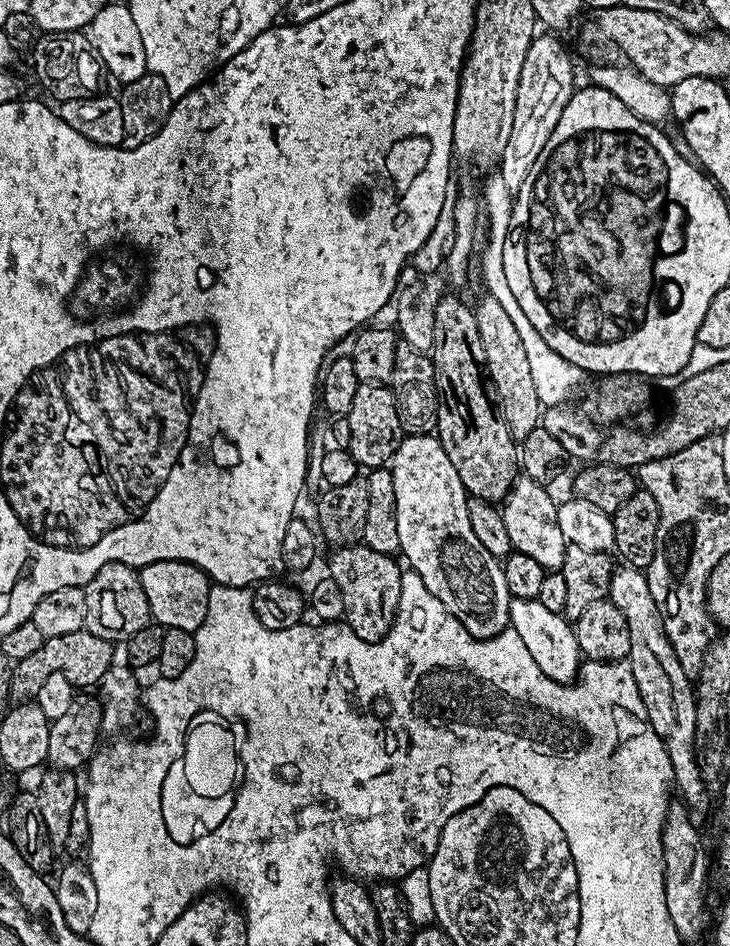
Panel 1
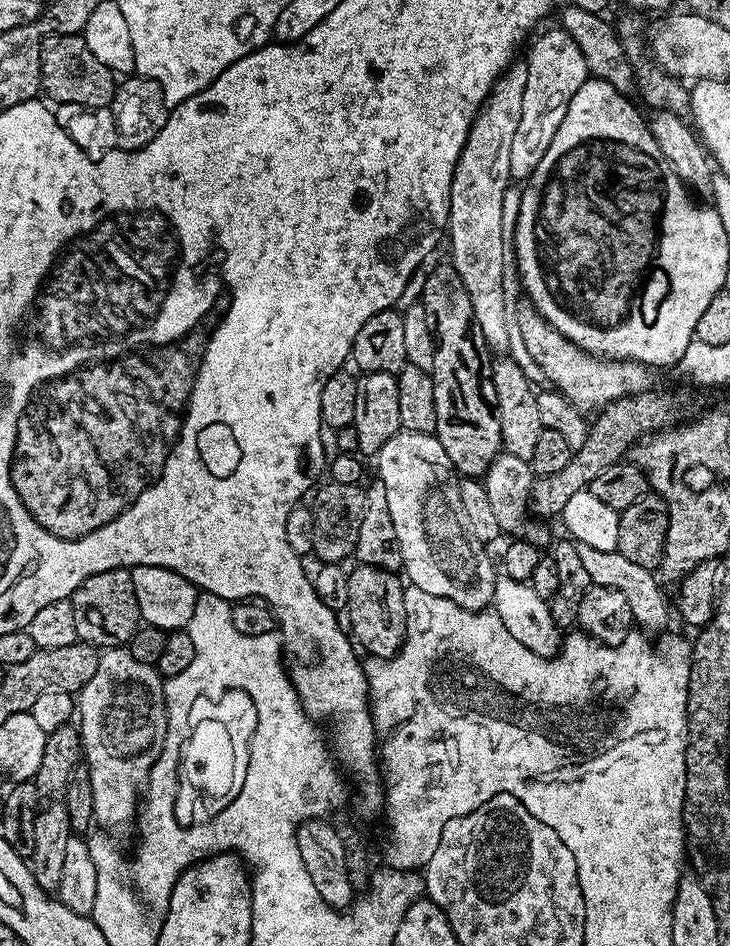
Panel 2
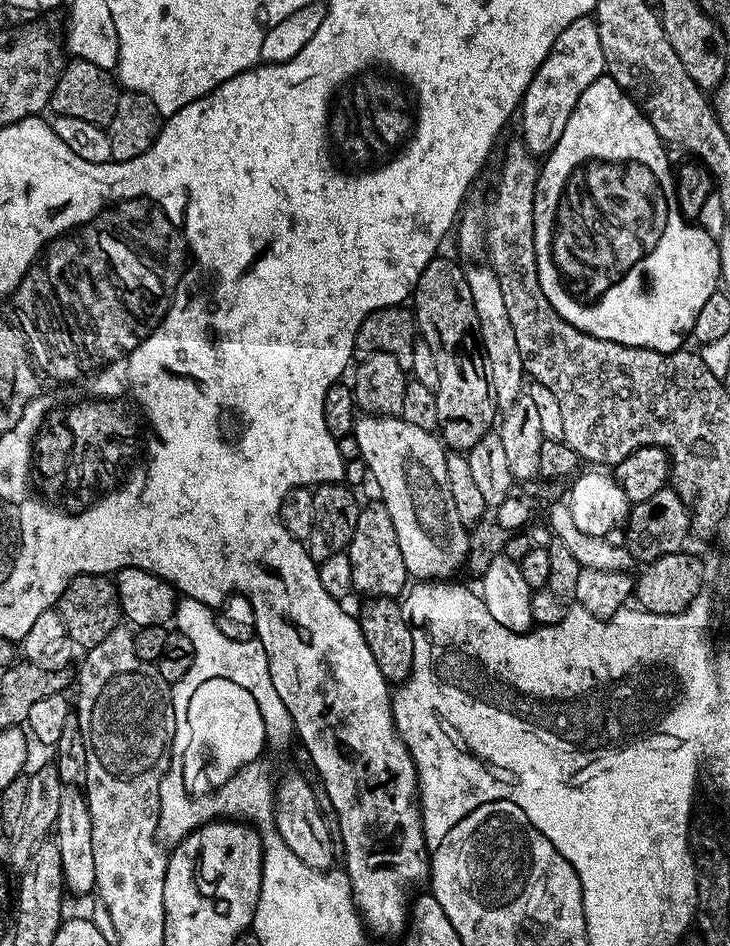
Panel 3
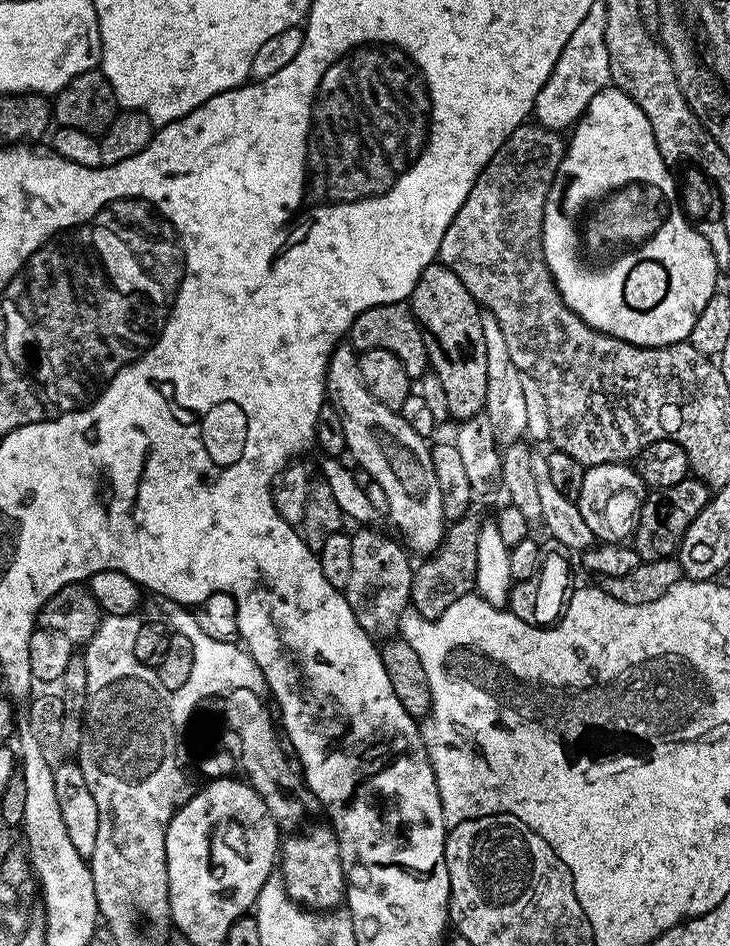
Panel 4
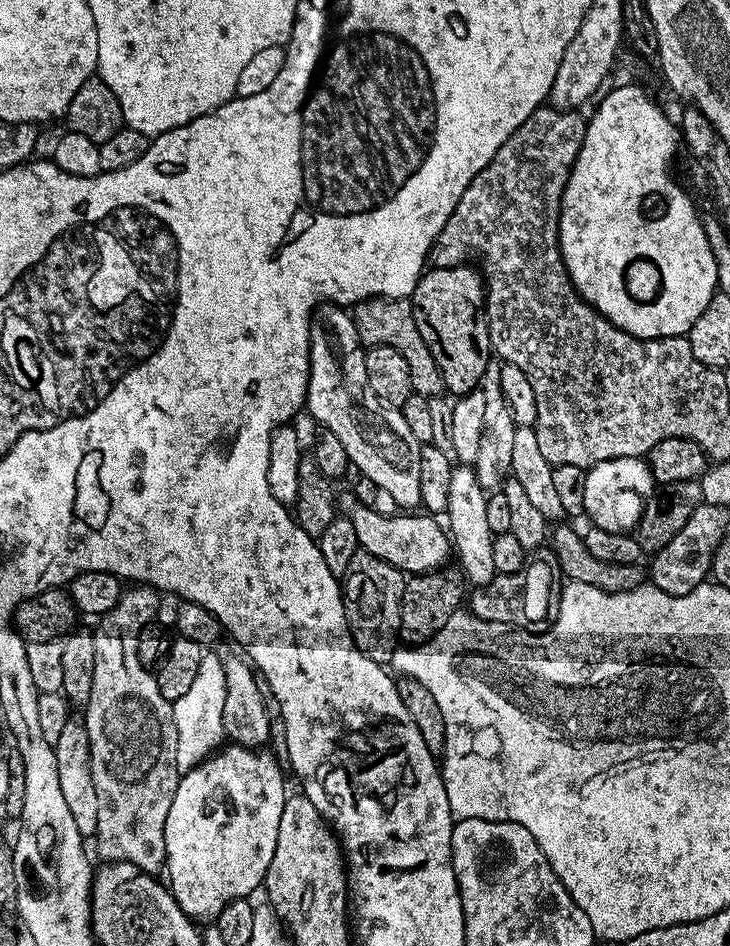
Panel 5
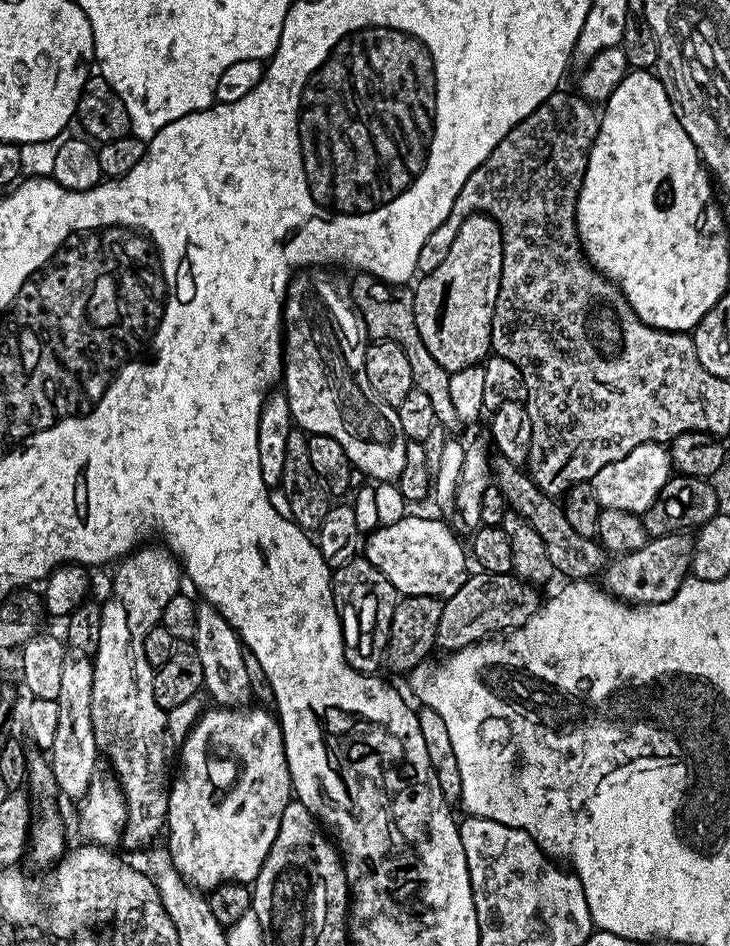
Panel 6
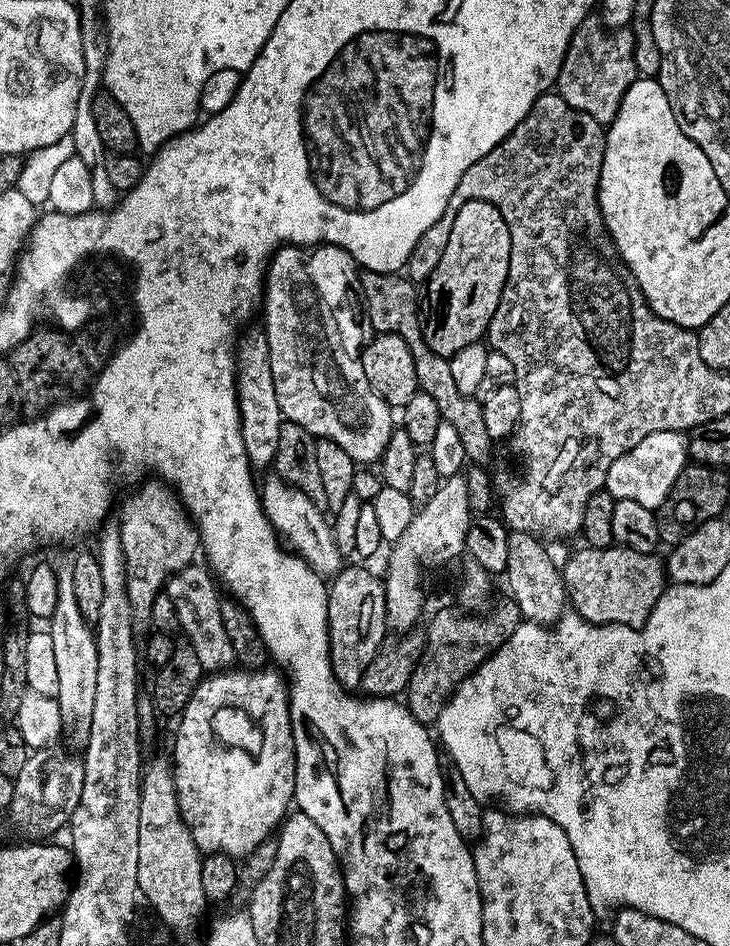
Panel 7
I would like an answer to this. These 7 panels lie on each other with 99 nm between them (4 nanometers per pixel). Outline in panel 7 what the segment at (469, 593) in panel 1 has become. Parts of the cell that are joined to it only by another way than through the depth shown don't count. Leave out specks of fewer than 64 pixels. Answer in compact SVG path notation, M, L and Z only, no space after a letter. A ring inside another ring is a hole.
M333 244L280 248L266 265L263 308L262 331L268 339L270 374L274 374L274 394L278 394L285 421L302 426L317 438L338 442L357 465L375 465L390 442L394 412L366 382L366 370L362 370L360 354L366 343L364 328L366 332L369 323L356 259L345 248Z

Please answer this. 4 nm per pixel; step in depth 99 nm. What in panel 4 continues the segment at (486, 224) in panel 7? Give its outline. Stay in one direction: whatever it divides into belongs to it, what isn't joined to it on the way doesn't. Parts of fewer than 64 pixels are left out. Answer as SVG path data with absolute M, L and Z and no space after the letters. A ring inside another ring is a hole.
M433 262L422 270L410 297L412 316L424 334L431 371L442 378L449 417L463 422L483 413L486 402L486 338L482 338L482 312L470 290L449 269Z

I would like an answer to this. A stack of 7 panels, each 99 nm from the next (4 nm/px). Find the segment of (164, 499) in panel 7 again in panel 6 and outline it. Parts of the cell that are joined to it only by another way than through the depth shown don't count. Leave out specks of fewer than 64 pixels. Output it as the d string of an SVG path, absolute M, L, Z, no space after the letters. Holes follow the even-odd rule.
M141 546L135 552L129 552L115 565L117 568L112 576L112 593L108 601L103 601L100 610L102 634L98 634L98 650L94 653L92 665L94 686L90 714L94 718L96 743L101 749L108 748L108 760L113 768L111 771L124 792L128 817L124 819L122 844L128 848L144 848L159 832L161 835L168 818L168 790L174 776L174 757L178 752L178 740L172 737L172 728L168 725L169 713L158 706L154 698L154 669L146 662L144 643L146 634L150 634L150 630L161 623L170 598L182 592L182 569L167 547L148 547L152 546Z

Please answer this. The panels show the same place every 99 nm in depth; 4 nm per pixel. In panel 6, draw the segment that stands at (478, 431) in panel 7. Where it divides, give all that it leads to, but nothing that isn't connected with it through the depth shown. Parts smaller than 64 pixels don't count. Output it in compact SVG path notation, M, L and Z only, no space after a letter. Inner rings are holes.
M367 274L357 277L352 284L350 300L359 315L363 331L372 340L393 340L402 346L402 350L406 350L406 358L410 358L413 385L422 390L426 398L430 398L437 425L445 430L457 427L461 421L454 410L454 402L450 402L450 374L438 366L438 362L434 362L434 354L426 350L426 342L422 342L422 334L418 334L418 322L414 322L413 289L402 284L387 284L385 280ZM497 455L495 459L492 460L492 474L494 482L499 486L502 494L506 498L509 509L517 512L522 519L528 520L530 526L534 526L534 530L538 530L542 542L546 542L546 554L550 554L550 562L552 563L553 569L555 569L559 575L561 572L562 575L568 576L564 578L567 578L569 581L591 581L603 573L606 567L606 553L604 549L600 547L595 539L582 538L582 534L576 533L576 531L570 527L570 521L567 520L566 514L564 513L563 503L557 502L553 497L548 496L542 489L538 488L523 467L511 464L505 456Z

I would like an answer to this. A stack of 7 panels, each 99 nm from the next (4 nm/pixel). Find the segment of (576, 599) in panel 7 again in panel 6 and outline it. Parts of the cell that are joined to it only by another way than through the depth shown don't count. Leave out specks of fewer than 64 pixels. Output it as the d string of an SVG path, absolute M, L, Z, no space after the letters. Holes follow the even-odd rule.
M672 532L668 536L648 539L642 550L634 550L625 556L616 556L602 573L602 584L617 600L629 604L664 604L684 585L692 566L691 535Z

